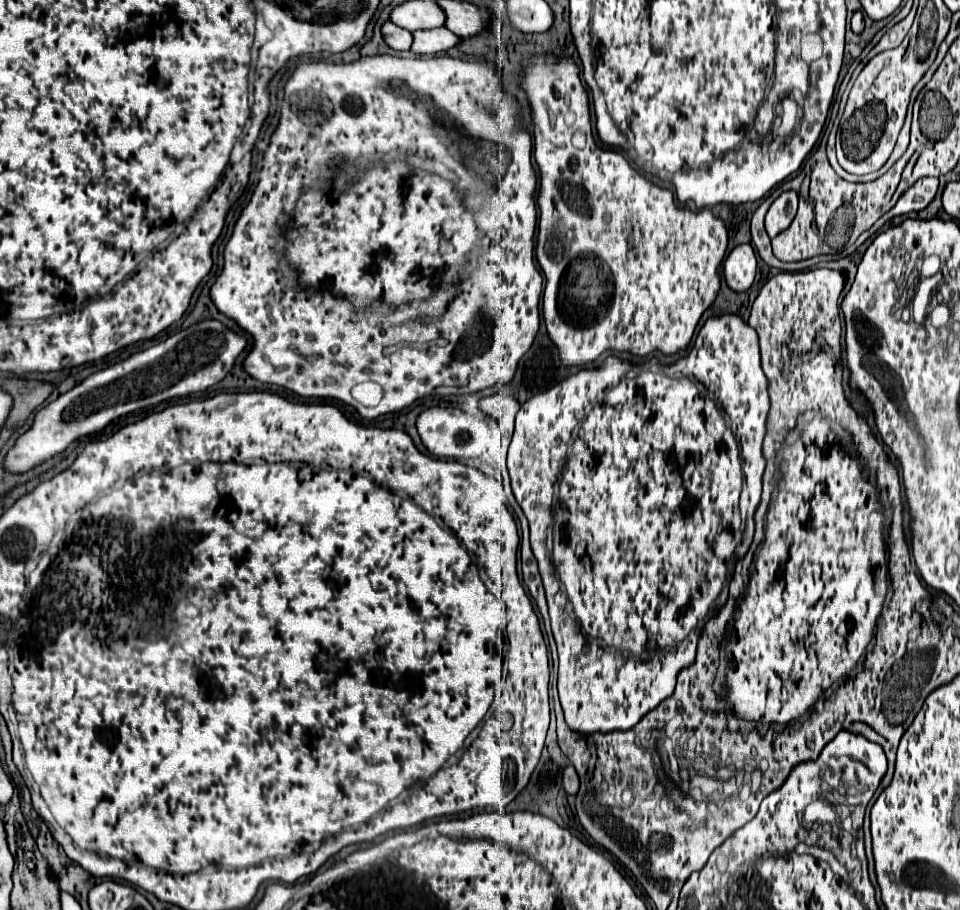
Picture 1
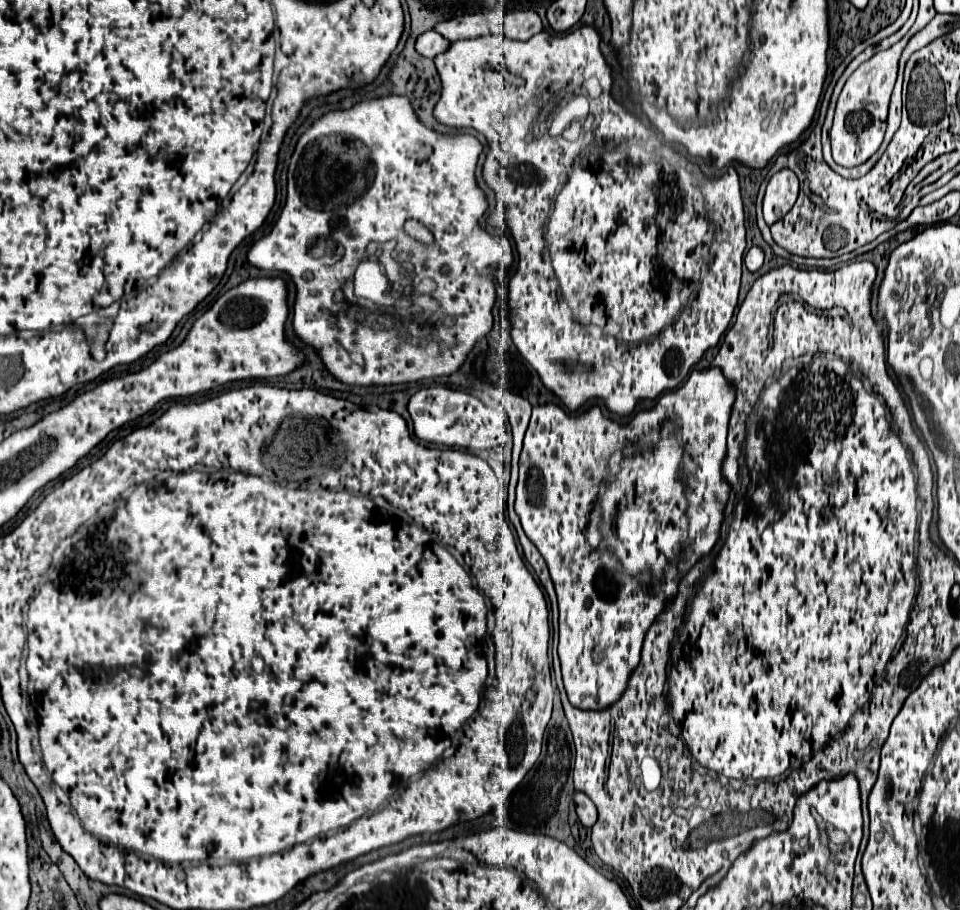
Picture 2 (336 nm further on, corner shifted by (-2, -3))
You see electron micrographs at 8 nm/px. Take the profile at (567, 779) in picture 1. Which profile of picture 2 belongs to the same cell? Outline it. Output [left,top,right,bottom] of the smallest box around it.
[574,792,598,828]

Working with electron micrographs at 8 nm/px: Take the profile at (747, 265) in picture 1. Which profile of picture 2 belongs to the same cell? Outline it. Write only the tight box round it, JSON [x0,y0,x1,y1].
[744,246,764,272]

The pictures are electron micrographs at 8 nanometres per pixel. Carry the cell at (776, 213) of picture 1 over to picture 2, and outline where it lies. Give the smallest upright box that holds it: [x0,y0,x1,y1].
[764,170,798,226]

